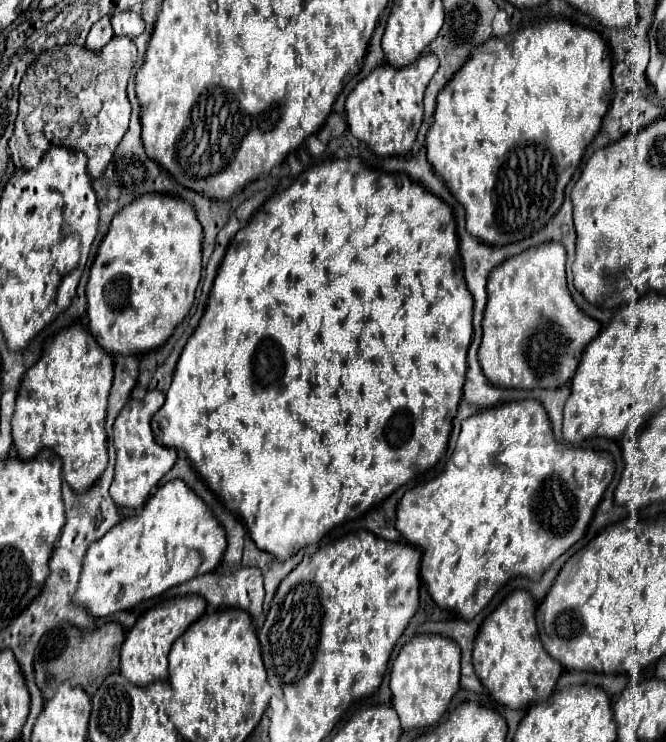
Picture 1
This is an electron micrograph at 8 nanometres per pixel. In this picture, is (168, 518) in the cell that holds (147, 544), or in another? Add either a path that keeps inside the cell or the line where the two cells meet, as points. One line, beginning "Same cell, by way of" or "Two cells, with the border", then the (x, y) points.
Same cell, by way of (162, 533)

